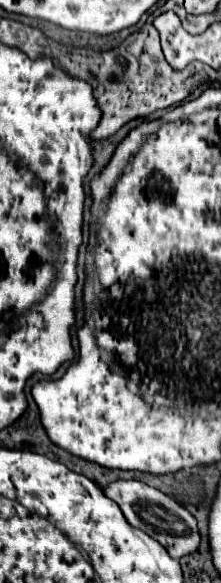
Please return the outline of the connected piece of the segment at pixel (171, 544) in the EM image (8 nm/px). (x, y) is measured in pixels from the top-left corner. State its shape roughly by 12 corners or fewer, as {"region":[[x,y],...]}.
{"region":[[142,481],[104,493],[172,559],[198,549],[196,519]]}

